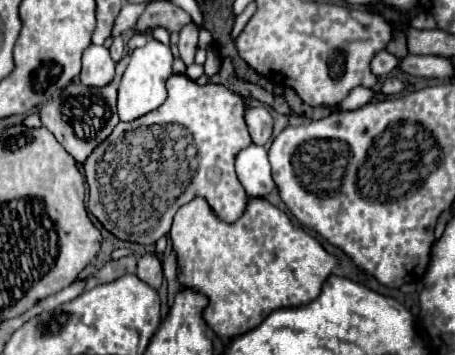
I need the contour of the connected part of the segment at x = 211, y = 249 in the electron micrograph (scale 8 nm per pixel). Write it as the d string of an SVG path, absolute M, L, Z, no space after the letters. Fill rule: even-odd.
M197 196L175 214L171 244L177 252L179 284L195 288L209 298L203 318L217 336L241 336L269 312L309 304L321 292L321 284L339 260L329 254L313 236L295 228L289 216L265 198L249 198L245 214L229 224L215 216L205 198Z

